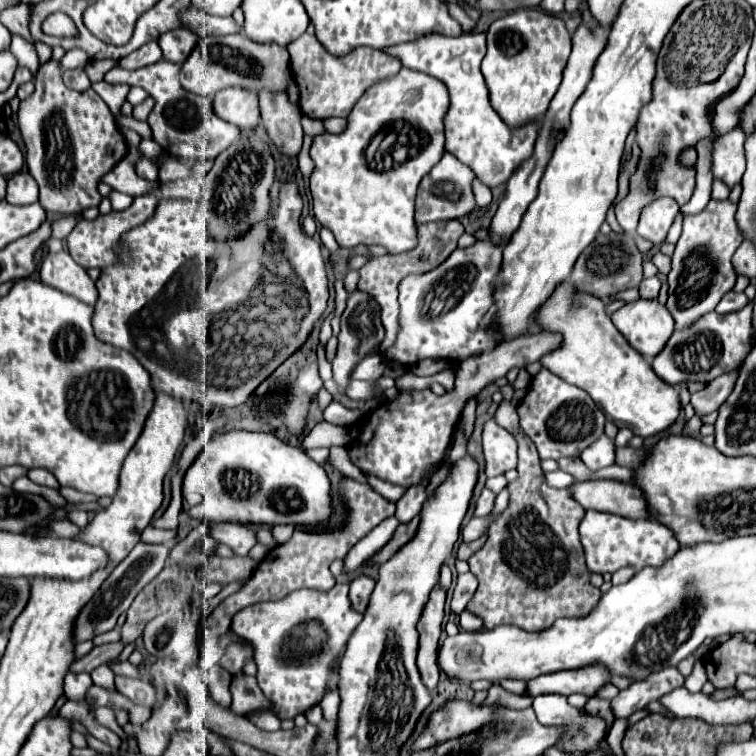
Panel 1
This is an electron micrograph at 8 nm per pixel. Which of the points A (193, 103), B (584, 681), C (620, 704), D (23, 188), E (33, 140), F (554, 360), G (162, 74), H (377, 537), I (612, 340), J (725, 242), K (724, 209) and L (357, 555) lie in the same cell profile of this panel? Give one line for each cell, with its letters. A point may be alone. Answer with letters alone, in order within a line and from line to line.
A G
B
C
D
E
F I
H L
J K

